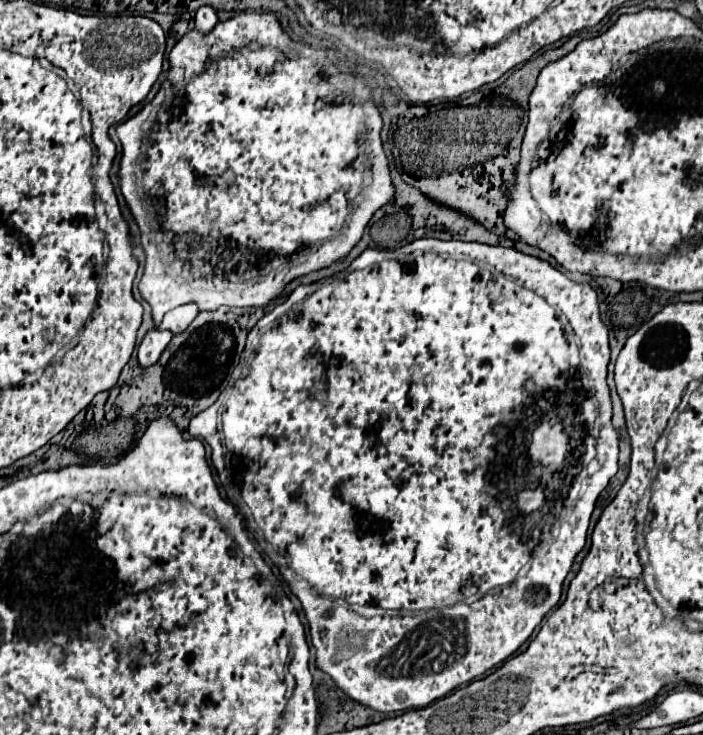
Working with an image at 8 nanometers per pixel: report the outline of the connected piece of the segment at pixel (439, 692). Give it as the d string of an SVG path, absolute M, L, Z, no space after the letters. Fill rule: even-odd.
M417 239L395 251L366 249L349 265L349 269L311 285L299 285L285 303L259 319L246 342L249 344L255 340L259 343L249 355L245 369L243 365L237 367L231 377L235 385L226 386L211 407L191 419L189 433L195 439L206 441L213 449L213 465L227 497L249 509L255 527L253 537L259 537L255 539L259 547L275 565L277 555L279 565L285 565L279 567L279 571L287 577L291 591L303 603L311 643L317 651L317 667L329 673L337 687L357 703L381 713L393 713L411 707L427 707L515 655L541 619L559 603L563 579L577 553L585 547L595 501L619 469L619 434L611 422L610 389L605 381L611 358L609 331L601 321L595 289L589 283L571 281L549 263L515 249L465 241ZM580 361L583 363L581 369L587 369L585 377L579 372ZM571 367L578 371L583 385L573 387L573 395L569 393L569 387L557 387ZM587 397L597 399L601 419L601 431L595 445L599 471L589 477L585 493L579 497L579 493L573 491L577 481L575 463L579 461L577 443L573 443L573 421ZM435 619L437 623L439 619L451 620L449 637L409 637L415 628Z

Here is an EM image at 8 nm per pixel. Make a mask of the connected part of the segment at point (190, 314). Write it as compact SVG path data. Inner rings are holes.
M181 305L181 307L169 311L169 313L163 317L159 329L167 329L167 331L171 331L173 335L179 335L179 333L183 333L183 331L189 327L189 323L197 317L197 313L199 313L199 311L197 311L195 305Z

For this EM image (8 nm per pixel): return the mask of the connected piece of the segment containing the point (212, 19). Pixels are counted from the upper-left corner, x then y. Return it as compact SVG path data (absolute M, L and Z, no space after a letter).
M209 5L199 7L199 11L195 15L195 27L201 29L201 33L203 33L203 31L213 29L213 25L217 25L217 13L215 13L215 9L209 7Z

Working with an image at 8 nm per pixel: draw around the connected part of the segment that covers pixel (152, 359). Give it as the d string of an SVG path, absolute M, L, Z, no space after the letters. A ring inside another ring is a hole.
M151 329L145 339L141 341L139 345L139 353L137 353L137 361L139 361L139 367L147 369L151 365L155 365L161 357L161 353L165 351L165 347L169 345L171 341L171 333L165 333L165 331L159 331L159 329Z

